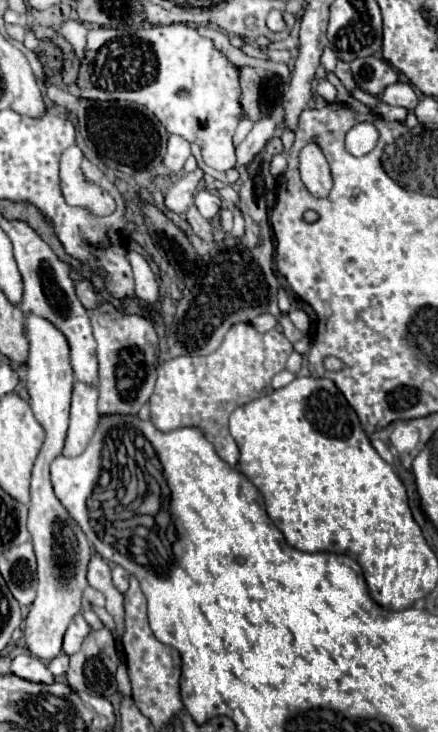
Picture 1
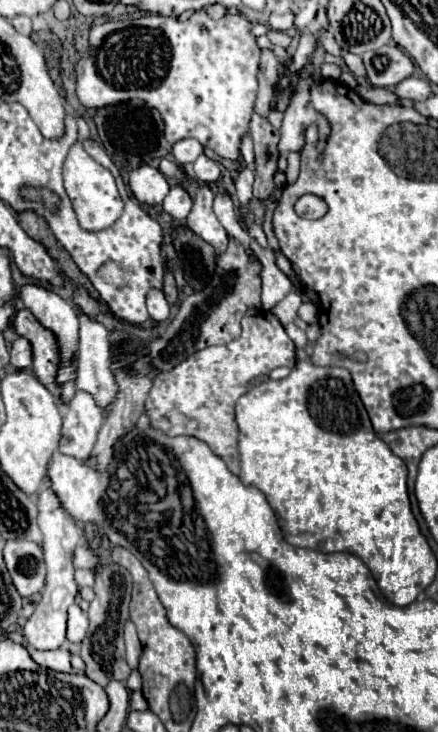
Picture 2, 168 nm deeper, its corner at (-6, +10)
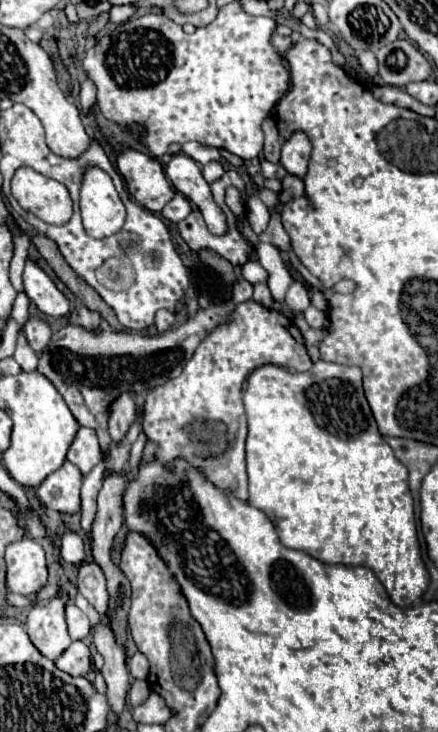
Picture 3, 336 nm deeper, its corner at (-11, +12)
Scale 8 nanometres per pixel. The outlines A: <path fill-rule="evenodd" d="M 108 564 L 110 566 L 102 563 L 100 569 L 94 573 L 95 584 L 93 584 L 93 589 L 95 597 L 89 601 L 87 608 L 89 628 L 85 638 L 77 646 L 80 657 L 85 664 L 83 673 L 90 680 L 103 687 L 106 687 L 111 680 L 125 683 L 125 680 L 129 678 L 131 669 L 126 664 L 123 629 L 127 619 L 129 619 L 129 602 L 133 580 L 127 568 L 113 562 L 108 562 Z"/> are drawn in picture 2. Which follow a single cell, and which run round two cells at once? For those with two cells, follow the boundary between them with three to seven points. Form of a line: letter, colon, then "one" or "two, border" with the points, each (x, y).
A: one

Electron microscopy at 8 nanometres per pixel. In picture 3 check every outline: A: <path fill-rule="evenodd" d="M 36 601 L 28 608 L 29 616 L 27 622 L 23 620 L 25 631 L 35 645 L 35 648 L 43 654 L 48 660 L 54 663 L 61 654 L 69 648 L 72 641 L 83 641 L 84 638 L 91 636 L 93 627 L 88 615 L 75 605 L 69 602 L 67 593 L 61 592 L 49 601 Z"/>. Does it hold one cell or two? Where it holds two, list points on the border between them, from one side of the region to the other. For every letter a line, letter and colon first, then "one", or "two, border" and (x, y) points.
A: two, border (68, 601), (64, 608), (64, 618), (68, 636), (72, 640)

